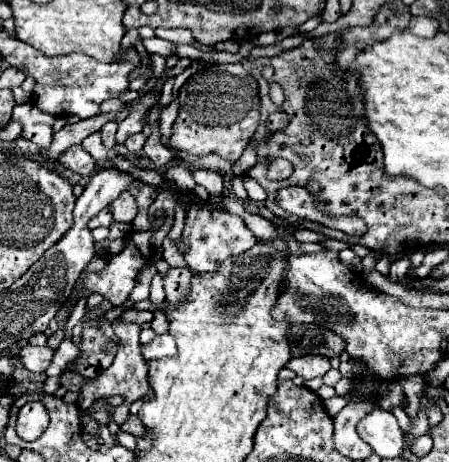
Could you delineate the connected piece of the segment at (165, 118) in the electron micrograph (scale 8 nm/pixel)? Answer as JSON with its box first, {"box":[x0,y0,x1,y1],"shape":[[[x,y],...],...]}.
{"box":[160,99,178,143],"shape":[[[174,99],[162,113],[160,113],[160,135],[162,135],[162,143],[168,143],[170,131],[172,131],[172,123],[178,115],[178,99]]]}

